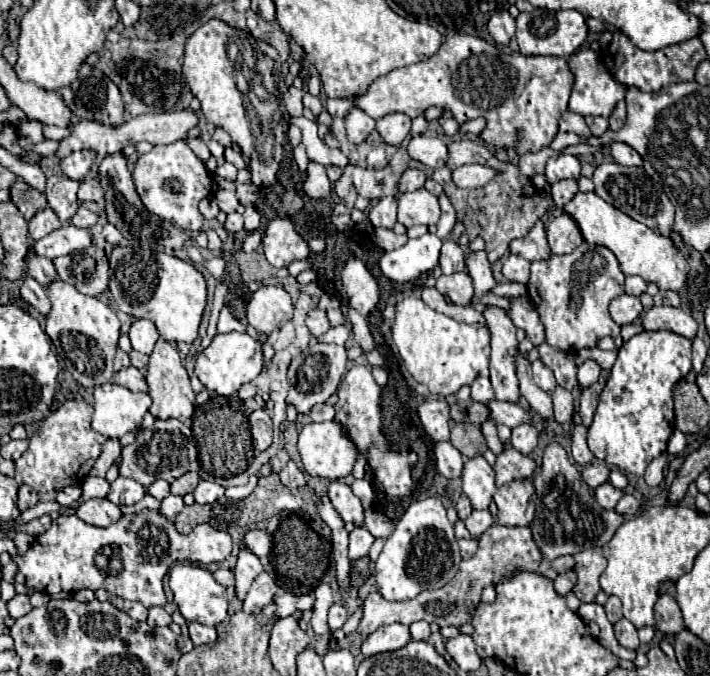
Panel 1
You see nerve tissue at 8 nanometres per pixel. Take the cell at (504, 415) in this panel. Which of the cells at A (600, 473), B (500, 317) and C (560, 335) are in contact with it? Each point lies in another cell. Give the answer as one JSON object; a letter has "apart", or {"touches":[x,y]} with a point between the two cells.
{"A":"apart","B":{"touches":[505,401]},"C":"apart"}

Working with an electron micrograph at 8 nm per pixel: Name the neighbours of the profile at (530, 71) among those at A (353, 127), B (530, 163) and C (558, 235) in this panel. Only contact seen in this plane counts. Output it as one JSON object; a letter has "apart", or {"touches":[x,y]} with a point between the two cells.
{"A":{"touches":[365,112]},"B":{"touches":[535,151]},"C":"apart"}

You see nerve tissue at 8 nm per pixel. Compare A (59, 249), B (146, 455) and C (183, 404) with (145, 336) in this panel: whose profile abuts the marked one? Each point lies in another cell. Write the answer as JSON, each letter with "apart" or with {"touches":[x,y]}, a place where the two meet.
{"A":"apart","B":"apart","C":{"touches":[153,346]}}

